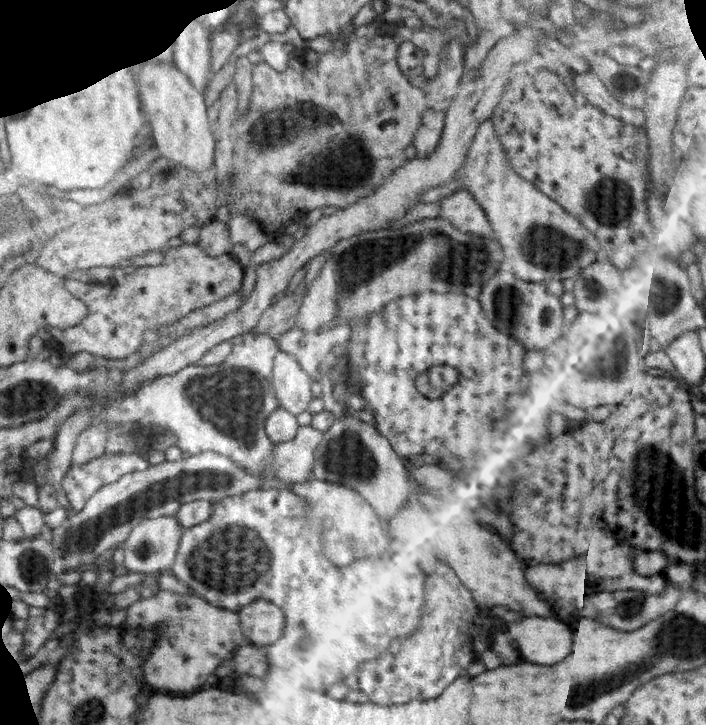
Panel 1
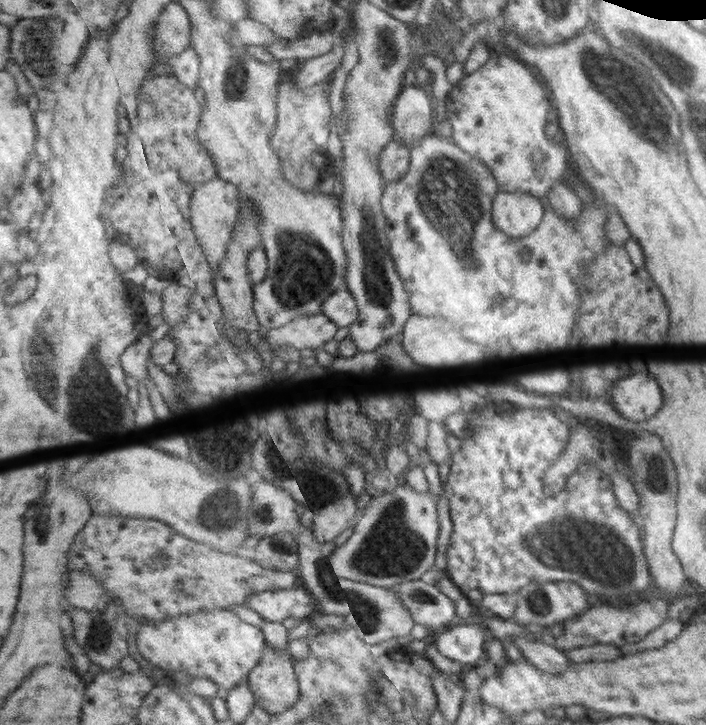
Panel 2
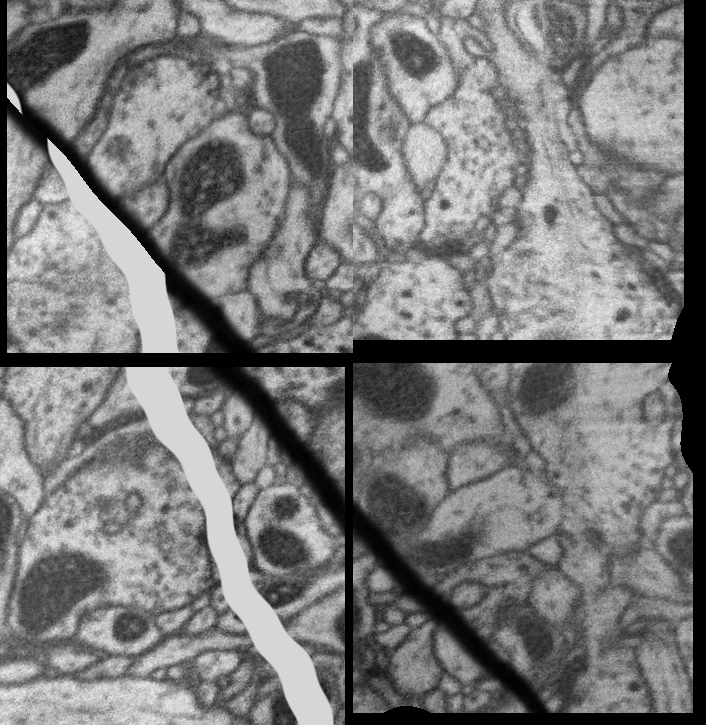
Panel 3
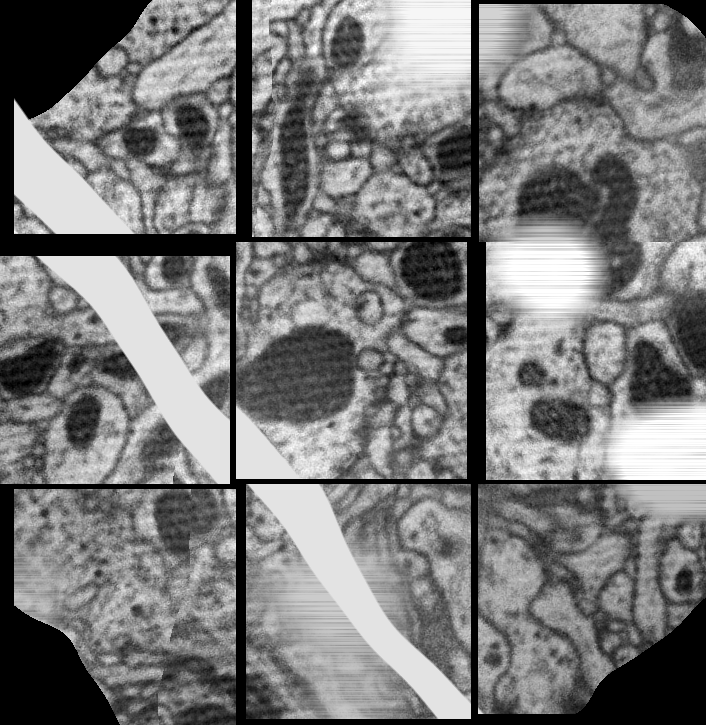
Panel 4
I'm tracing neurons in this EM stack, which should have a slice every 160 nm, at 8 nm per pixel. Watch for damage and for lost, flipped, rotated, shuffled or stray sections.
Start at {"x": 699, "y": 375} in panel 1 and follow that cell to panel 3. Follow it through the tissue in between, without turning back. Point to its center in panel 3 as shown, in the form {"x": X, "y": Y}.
{"x": 281, "y": 597}

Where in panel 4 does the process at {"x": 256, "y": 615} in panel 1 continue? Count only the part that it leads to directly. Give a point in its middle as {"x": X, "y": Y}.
{"x": 604, "y": 348}

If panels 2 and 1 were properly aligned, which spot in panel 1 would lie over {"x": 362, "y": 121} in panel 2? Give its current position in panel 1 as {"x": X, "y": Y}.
{"x": 134, "y": 500}

